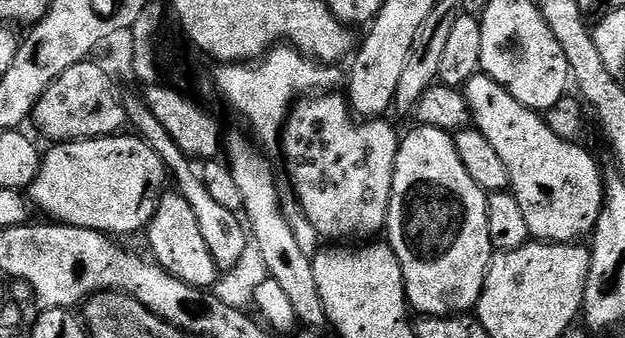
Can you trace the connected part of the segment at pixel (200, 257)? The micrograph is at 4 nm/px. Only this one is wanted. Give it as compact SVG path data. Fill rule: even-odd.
M179 193L165 194L160 210L146 228L148 247L151 258L160 264L160 268L169 271L174 278L182 280L186 285L201 289L212 289L220 279L222 271L217 267L210 248L202 237L201 226L195 216L194 209L186 198Z

